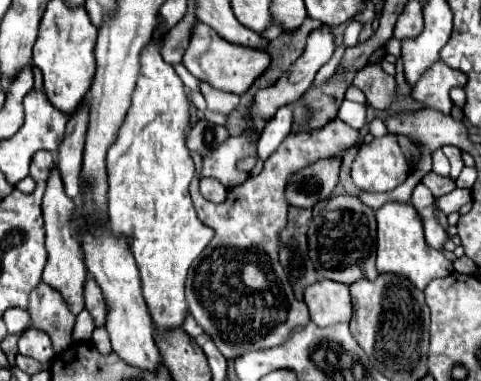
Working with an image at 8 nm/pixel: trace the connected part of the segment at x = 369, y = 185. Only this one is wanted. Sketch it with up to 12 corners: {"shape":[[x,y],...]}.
{"shape":[[395,133],[361,143],[351,165],[361,191],[401,185],[413,167]]}

